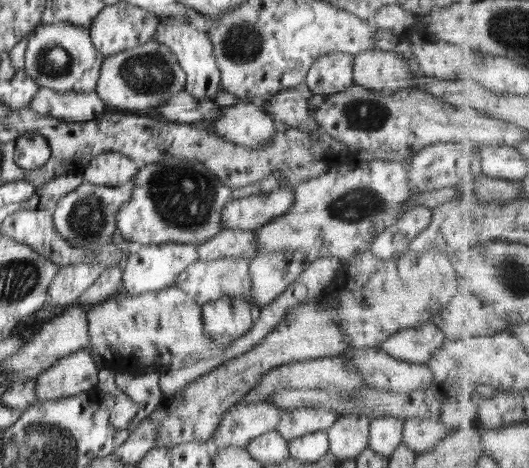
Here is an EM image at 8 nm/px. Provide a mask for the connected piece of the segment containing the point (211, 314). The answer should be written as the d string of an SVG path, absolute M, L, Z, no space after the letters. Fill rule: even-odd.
M227 295L202 306L204 332L216 345L228 346L251 329L247 303Z

